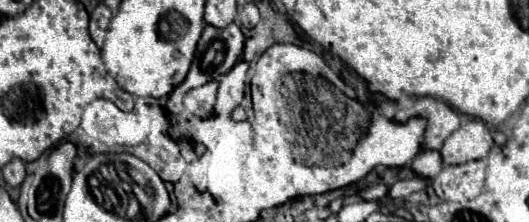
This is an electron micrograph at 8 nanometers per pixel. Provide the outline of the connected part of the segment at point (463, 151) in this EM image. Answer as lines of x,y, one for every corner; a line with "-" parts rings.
467,115
460,116
460,127
440,147
440,157
444,165
458,165
474,159
484,159
494,147
492,133
484,121

